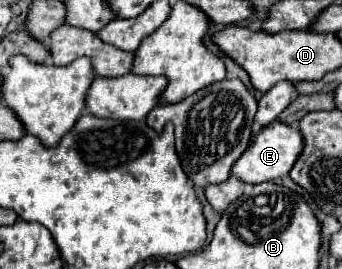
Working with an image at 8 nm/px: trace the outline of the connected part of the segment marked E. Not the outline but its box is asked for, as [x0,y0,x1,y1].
[232,122,302,184]

